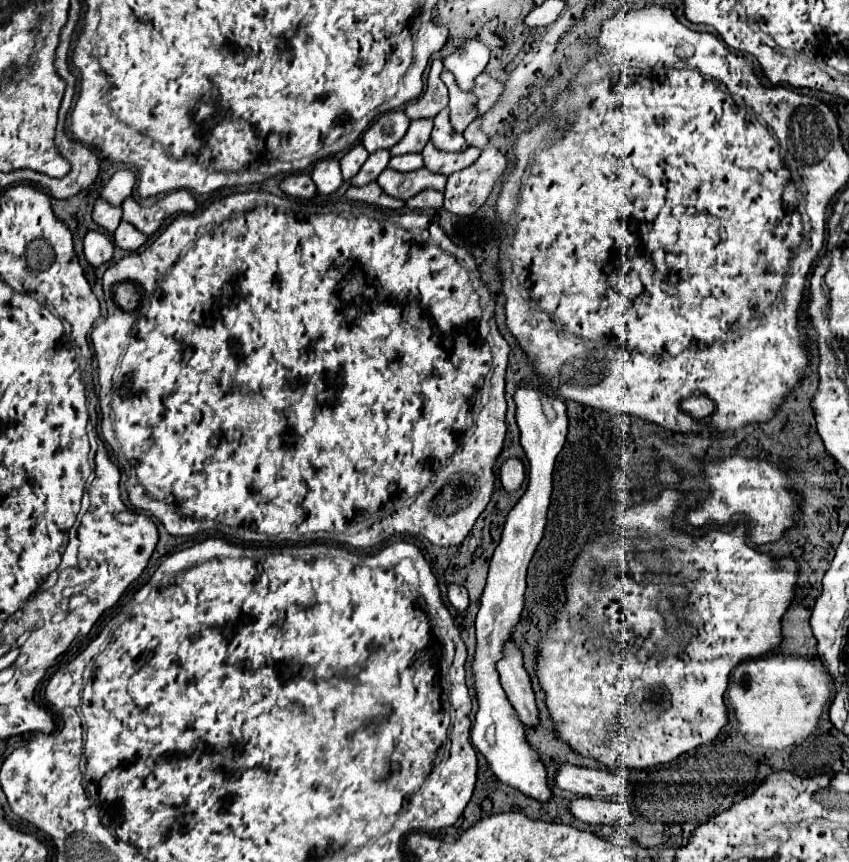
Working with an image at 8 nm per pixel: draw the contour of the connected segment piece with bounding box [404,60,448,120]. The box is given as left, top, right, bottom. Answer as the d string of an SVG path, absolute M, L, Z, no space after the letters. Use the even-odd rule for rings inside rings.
M434 60L430 66L430 72L428 72L424 92L404 108L404 112L410 120L434 118L448 104L448 88L440 80L442 70L444 70L442 60Z

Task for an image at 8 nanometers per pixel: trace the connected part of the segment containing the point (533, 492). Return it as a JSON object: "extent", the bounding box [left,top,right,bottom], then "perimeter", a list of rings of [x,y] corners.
{"extent":[472,382,568,802],"perimeter":[[[526,382],[520,384],[514,392],[516,402],[516,424],[520,428],[520,444],[528,456],[530,476],[528,488],[518,504],[510,510],[508,520],[504,524],[502,540],[492,556],[488,582],[482,594],[482,606],[476,616],[476,654],[472,660],[472,676],[478,700],[478,714],[472,726],[472,744],[478,752],[482,752],[504,784],[520,790],[522,794],[536,798],[538,802],[548,802],[552,792],[548,786],[548,772],[538,752],[528,744],[524,724],[518,720],[514,706],[506,698],[506,692],[500,686],[500,676],[496,672],[496,664],[504,658],[504,646],[512,642],[512,634],[516,624],[520,622],[520,614],[524,608],[524,592],[526,592],[526,570],[534,556],[536,546],[544,536],[546,512],[550,506],[552,494],[552,470],[556,456],[560,454],[566,434],[568,434],[568,416],[566,404],[554,394],[546,394],[540,386]]]}

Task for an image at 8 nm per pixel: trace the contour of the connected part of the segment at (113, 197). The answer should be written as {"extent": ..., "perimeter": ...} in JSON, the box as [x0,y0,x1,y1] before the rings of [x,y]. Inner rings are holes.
{"extent":[100,170,136,206],"perimeter":[[[120,170],[120,172],[116,172],[116,174],[110,178],[110,182],[102,188],[100,196],[102,196],[104,200],[108,200],[110,204],[120,206],[128,196],[132,196],[134,184],[136,184],[136,172],[134,172],[134,170]]]}

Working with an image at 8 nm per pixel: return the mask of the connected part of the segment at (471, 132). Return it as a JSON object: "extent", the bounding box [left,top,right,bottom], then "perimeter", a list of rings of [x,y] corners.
{"extent":[464,116,488,148],"perimeter":[[[480,116],[464,130],[464,138],[468,140],[468,144],[470,146],[476,146],[476,148],[484,148],[486,144],[488,144],[488,136],[482,132],[482,128],[480,128]]]}

